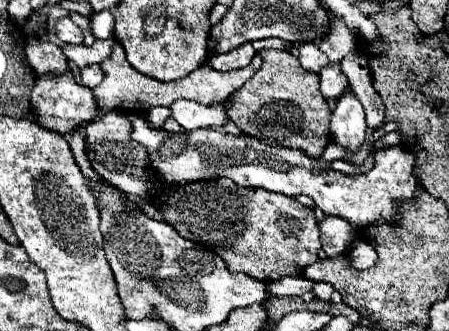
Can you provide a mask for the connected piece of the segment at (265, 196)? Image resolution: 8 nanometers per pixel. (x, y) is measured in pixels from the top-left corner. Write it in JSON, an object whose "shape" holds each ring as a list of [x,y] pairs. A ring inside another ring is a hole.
{"shape":[[[109,112],[103,124],[97,122],[95,136],[89,136],[87,130],[87,158],[105,182],[127,194],[149,200],[167,222],[173,222],[179,236],[219,254],[229,270],[245,272],[263,282],[273,282],[283,276],[301,276],[301,268],[317,260],[321,248],[319,222],[311,208],[279,192],[237,186],[229,178],[163,184],[151,168],[145,146],[135,142],[131,132],[133,126],[123,112]],[[99,126],[103,126],[103,130]]]}

